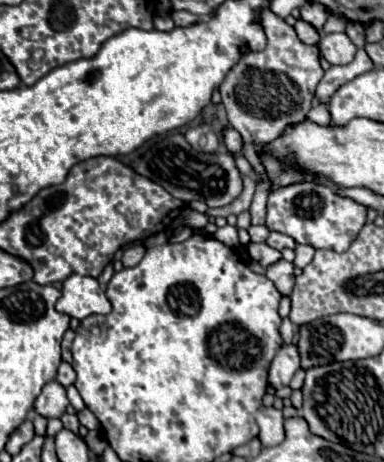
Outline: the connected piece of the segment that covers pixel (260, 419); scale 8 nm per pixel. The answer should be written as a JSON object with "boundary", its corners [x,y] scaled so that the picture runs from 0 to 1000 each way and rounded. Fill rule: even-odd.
{"boundary":[[[674,883],[664,896],[664,909],[674,918],[674,952],[685,965],[721,965],[742,952],[742,926],[737,926],[737,892],[721,883]]]}

